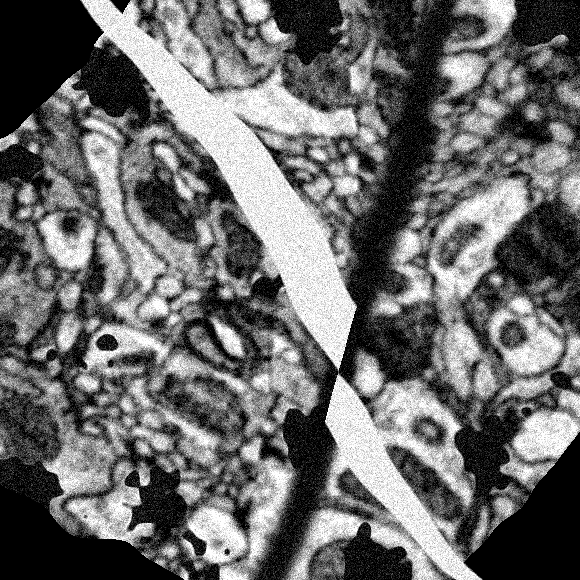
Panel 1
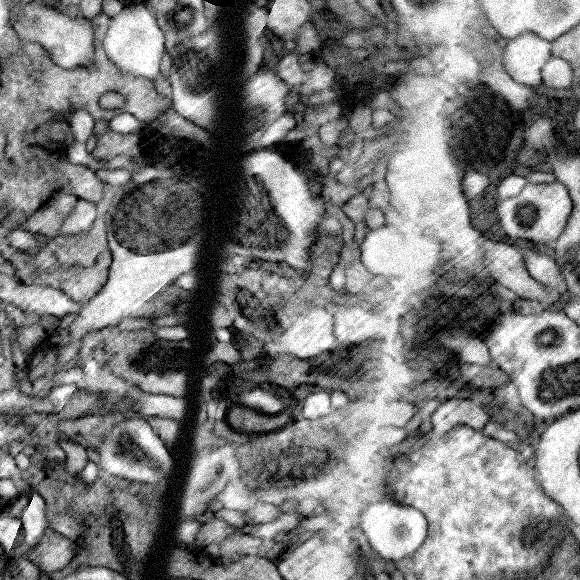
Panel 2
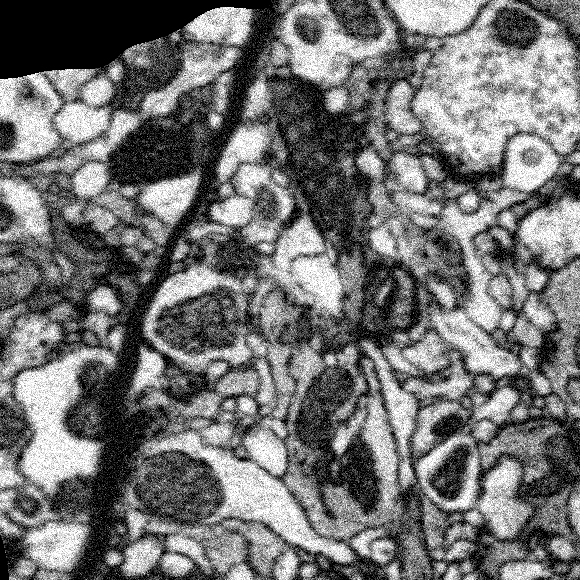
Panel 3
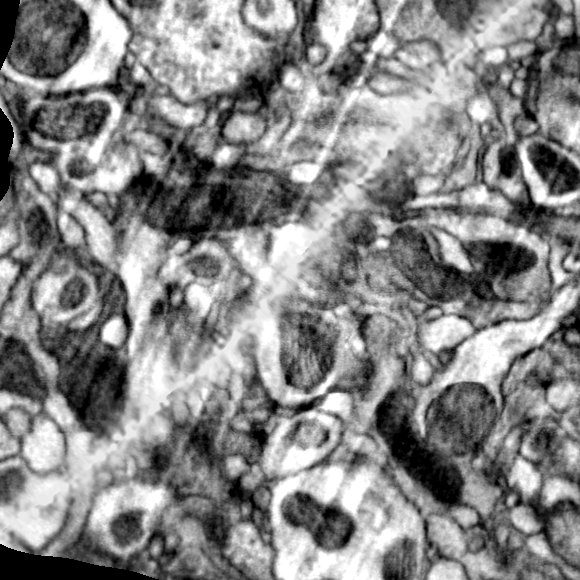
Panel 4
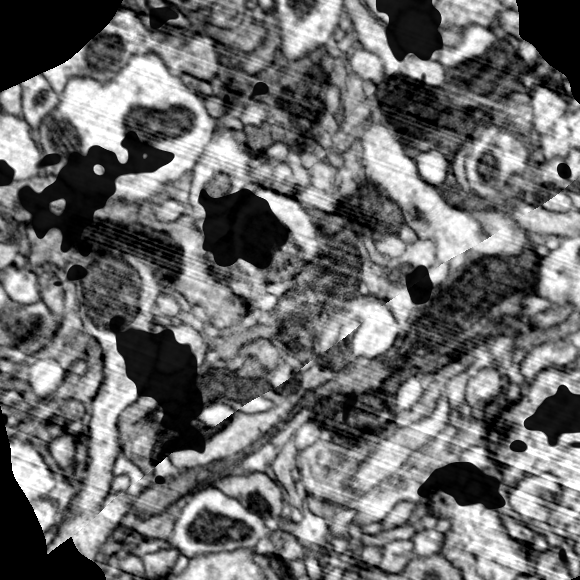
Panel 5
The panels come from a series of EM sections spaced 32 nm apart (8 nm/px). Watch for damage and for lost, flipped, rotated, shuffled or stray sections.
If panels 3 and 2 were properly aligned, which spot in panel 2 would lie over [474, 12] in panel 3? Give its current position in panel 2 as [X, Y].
[555, 495]

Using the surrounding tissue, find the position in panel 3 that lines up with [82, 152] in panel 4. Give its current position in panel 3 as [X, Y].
[324, 24]

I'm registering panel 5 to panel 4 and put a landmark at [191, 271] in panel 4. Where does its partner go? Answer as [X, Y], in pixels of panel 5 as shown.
[409, 262]

